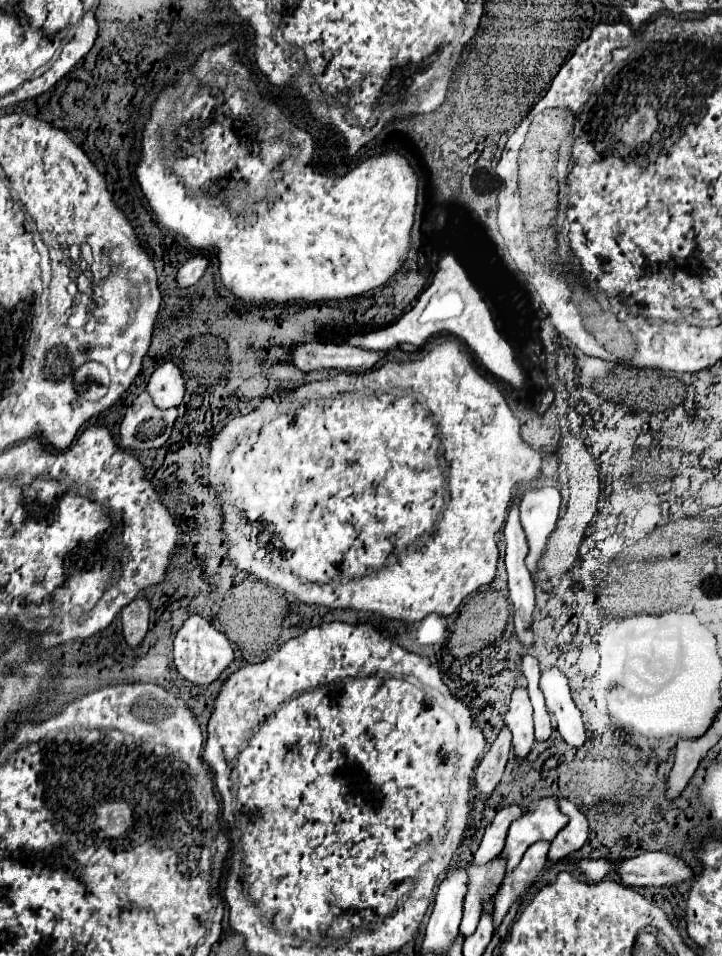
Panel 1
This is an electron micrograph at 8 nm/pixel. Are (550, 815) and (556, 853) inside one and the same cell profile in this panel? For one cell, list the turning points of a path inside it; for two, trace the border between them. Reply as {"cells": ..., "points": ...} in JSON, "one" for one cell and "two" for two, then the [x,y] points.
{"cells":"two","points":[[550,843],[552,843],[552,840],[555,840],[556,834],[568,823],[568,817],[563,812],[560,812],[559,797]]}

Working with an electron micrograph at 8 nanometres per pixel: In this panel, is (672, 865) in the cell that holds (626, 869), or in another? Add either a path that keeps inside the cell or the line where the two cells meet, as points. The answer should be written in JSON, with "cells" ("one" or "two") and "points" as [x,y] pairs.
{"cells":"one","points":[[649,869]]}

